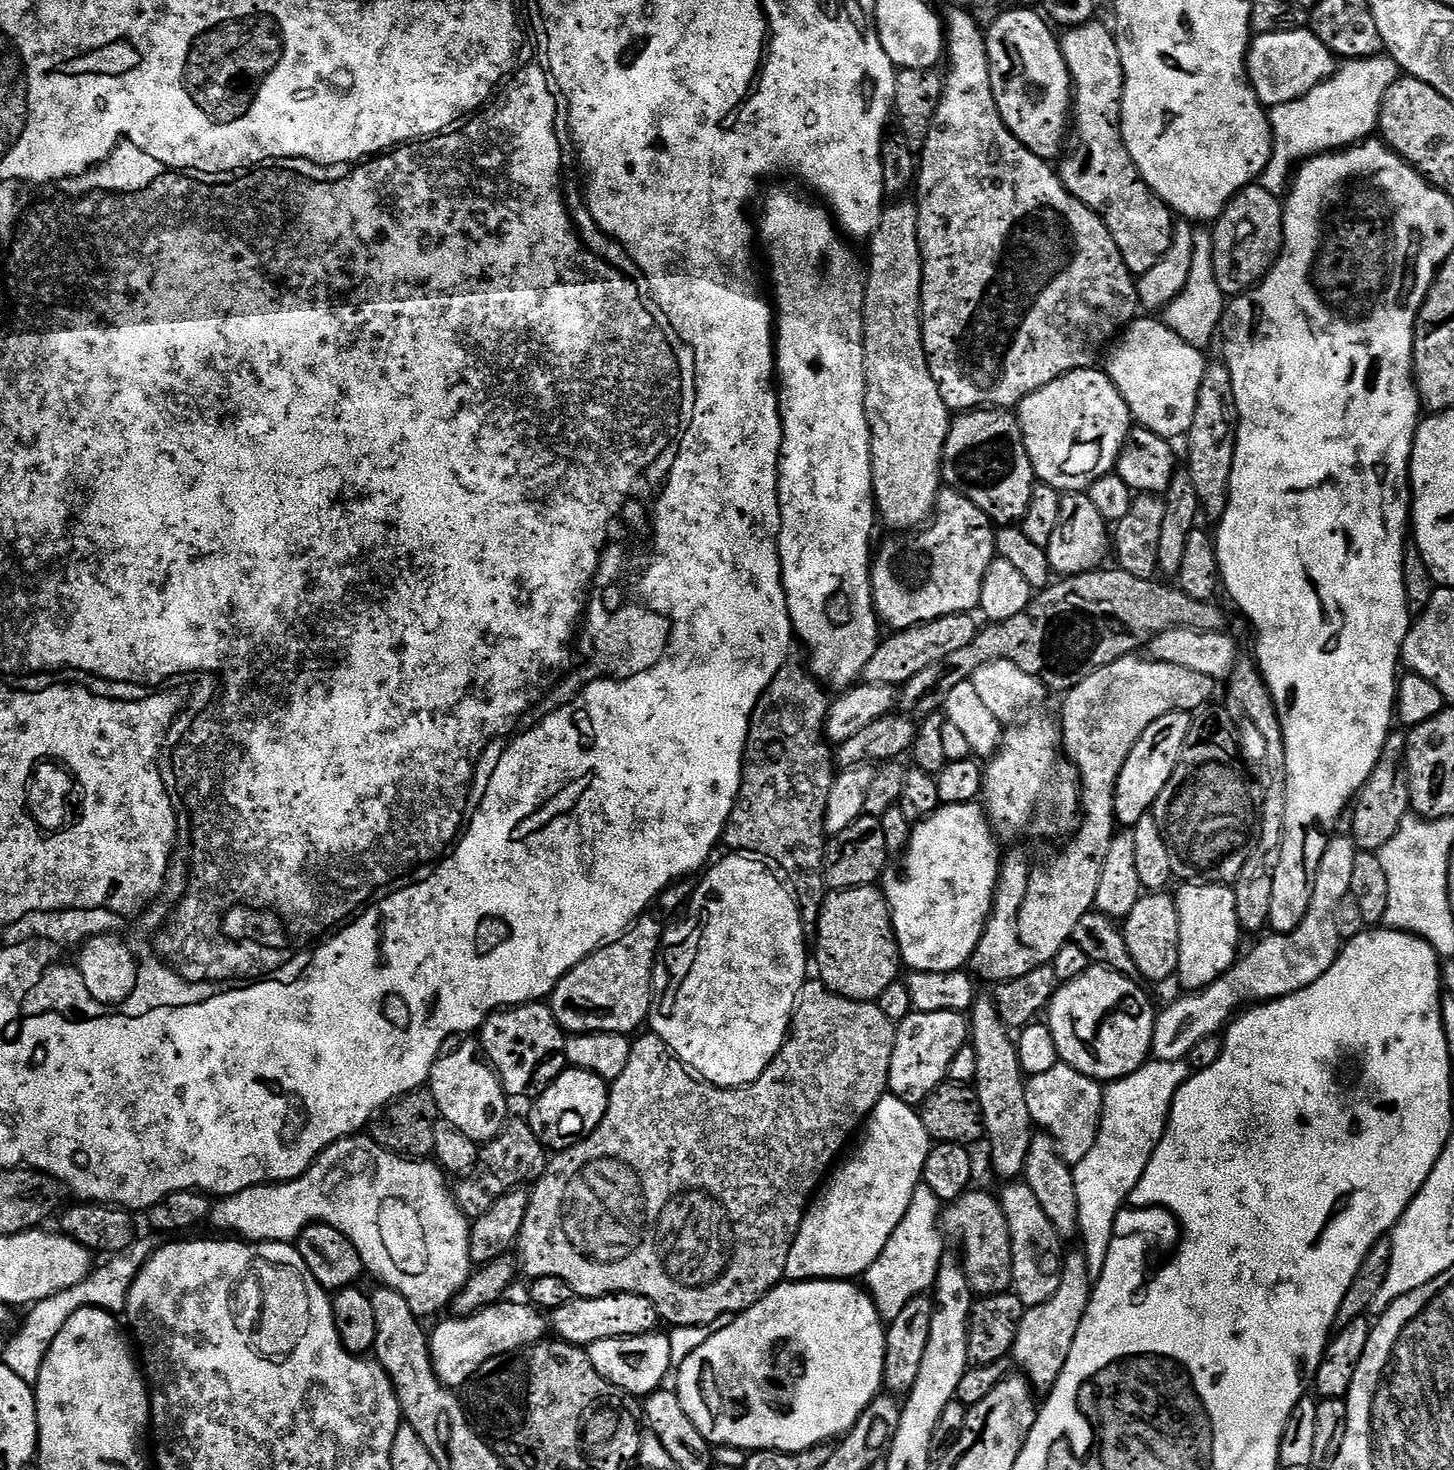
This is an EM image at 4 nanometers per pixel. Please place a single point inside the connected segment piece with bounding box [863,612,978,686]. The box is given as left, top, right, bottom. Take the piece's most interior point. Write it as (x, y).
(896, 660)

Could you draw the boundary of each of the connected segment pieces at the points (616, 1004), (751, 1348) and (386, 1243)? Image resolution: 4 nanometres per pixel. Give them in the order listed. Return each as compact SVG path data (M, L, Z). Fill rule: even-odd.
M656 910L640 917L619 940L611 941L592 952L578 966L574 966L556 984L550 997L550 1007L557 1023L565 1033L617 1032L619 1036L632 1034L635 1028L645 1027L652 1014L652 971L656 968L656 956L664 941L666 923Z
M846 1280L781 1282L771 1292L766 1293L757 1304L739 1313L735 1318L729 1319L723 1326L717 1327L716 1333L706 1342L702 1342L702 1346L698 1346L698 1350L694 1350L694 1354L690 1354L686 1362L679 1364L678 1371L675 1373L675 1376L677 1375L676 1385L674 1385L676 1397L680 1399L686 1418L694 1422L698 1434L702 1434L702 1438L706 1438L713 1446L801 1452L807 1448L817 1448L820 1444L828 1444L843 1436L845 1432L849 1432L858 1422L862 1410L866 1410L866 1406L870 1406L870 1402L881 1391L884 1382L884 1333L886 1331L872 1297L867 1291L860 1289L859 1292L854 1285L855 1283Z
M357 1134L349 1136L347 1140L339 1140L337 1144L332 1144L330 1147L325 1148L320 1153L320 1157L297 1180L285 1180L283 1184L259 1184L253 1188L242 1190L233 1196L217 1199L212 1206L210 1224L213 1224L216 1228L221 1228L224 1231L221 1233L235 1234L237 1237L243 1238L248 1242L267 1242L269 1244L287 1244L295 1241L300 1233L313 1222L334 1226L334 1230L346 1234L346 1238L350 1238L350 1242L354 1242L354 1250L358 1250L358 1254L362 1258L369 1277L371 1275L377 1276L380 1279L377 1281L383 1287L398 1290L398 1294L402 1294L402 1298L406 1298L406 1302L410 1302L410 1306L416 1316L427 1318L427 1316L434 1315L435 1312L442 1311L443 1308L445 1311L451 1305L452 1299L464 1289L464 1283L474 1271L474 1265L470 1258L470 1234L472 1233L470 1221L465 1216L464 1211L456 1205L453 1189L444 1179L446 1179L446 1176L439 1163L429 1162L427 1159L414 1160L397 1156L396 1153L388 1152L385 1148L377 1146L367 1135Z

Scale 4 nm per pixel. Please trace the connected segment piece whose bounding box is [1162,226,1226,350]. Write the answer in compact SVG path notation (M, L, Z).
M1200 226L1194 231L1194 262L1190 262L1190 278L1186 286L1174 302L1163 309L1162 319L1164 324L1182 338L1190 346L1201 350L1208 350L1212 339L1217 339L1224 323L1226 311L1226 297L1224 291L1218 286L1218 278L1214 278L1214 242L1212 232L1207 227Z

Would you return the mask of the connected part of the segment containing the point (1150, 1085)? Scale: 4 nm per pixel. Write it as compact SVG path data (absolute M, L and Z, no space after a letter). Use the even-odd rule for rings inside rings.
M1152 1058L1134 1074L1111 1081L1104 1088L1098 1138L1094 1146L1090 1146L1090 1154L1072 1168L1074 1190L1078 1194L1078 1240L1084 1243L1082 1251L1093 1278L1100 1276L1106 1266L1110 1242L1117 1235L1122 1209L1134 1186L1138 1186L1158 1142L1164 1137L1174 1098L1189 1075L1187 1059L1162 1062Z

